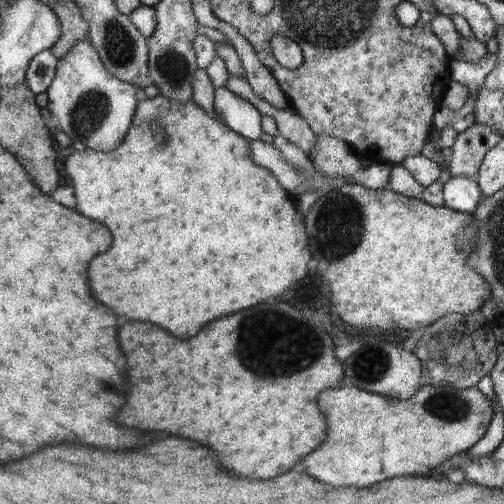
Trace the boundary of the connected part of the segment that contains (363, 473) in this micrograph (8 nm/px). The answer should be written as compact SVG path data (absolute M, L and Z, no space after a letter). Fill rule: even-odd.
M421 384L416 395L410 400L398 400L394 398L366 392L362 389L342 385L340 388L328 388L318 396L318 404L324 404L324 412L330 420L330 434L322 448L318 448L314 454L310 454L302 464L306 468L308 476L314 476L314 480L330 484L334 488L338 486L358 486L368 488L382 480L390 480L402 476L424 476L447 459L453 458L462 452L468 452L475 447L486 435L489 424L493 422L494 413L491 401L486 399L475 387L470 389L454 389L452 387L434 387ZM344 444L354 446L350 456L356 456L354 462L358 468L364 470L336 470L348 464L344 460Z

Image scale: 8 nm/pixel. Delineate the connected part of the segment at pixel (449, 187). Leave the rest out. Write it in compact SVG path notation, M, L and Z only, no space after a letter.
M451 177L443 186L443 202L455 212L472 213L481 198L480 188L474 179L467 177Z

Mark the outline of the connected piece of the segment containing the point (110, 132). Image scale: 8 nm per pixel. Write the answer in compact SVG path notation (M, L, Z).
M88 39L86 42L80 42L66 58L60 59L57 79L47 94L50 113L58 119L62 130L70 138L76 142L85 143L90 149L114 152L125 143L130 129L134 126L145 91L138 88L136 84L128 84L118 76L114 76L114 73L110 72L105 62L101 60L100 53L94 48L91 39Z

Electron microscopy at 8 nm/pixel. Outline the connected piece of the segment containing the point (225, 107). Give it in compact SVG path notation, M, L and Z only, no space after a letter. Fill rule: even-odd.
M227 87L217 89L216 112L228 128L235 130L248 141L266 138L261 128L261 113L246 99Z

